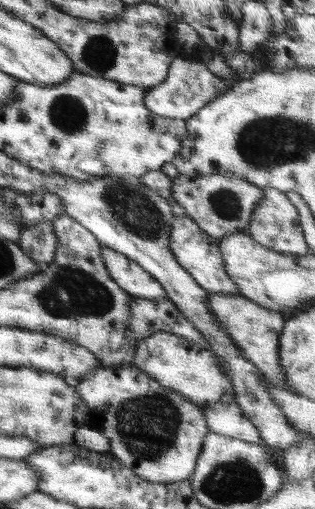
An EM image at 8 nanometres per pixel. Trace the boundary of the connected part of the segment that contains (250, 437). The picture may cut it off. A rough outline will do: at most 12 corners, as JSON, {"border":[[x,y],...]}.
{"border":[[235,402],[202,406],[209,431],[260,444]]}

